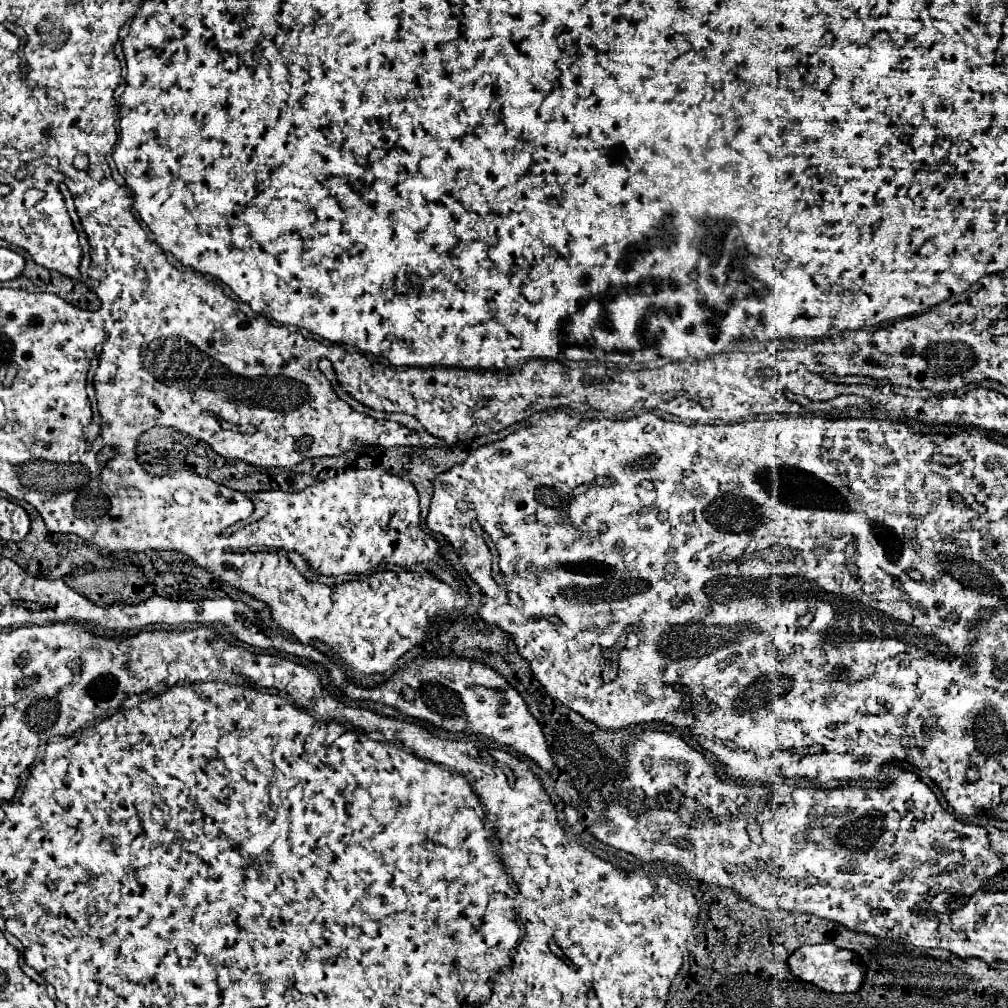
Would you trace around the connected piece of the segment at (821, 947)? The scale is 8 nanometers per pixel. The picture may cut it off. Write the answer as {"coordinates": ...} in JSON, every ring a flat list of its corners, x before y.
{"coordinates":[[830,942,802,946,802,948,794,950,788,958,788,968,802,982,810,982,810,984,814,984,826,992,836,992,836,994,856,992,864,980,864,966,858,960,858,956,852,954,850,950,842,950,842,948,834,946]]}

